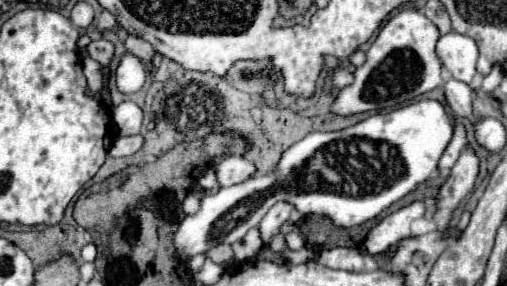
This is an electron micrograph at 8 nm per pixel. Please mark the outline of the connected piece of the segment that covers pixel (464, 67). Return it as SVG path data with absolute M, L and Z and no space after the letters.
M451 30L439 38L435 50L441 64L453 74L453 78L471 82L477 64L477 44L473 38Z

